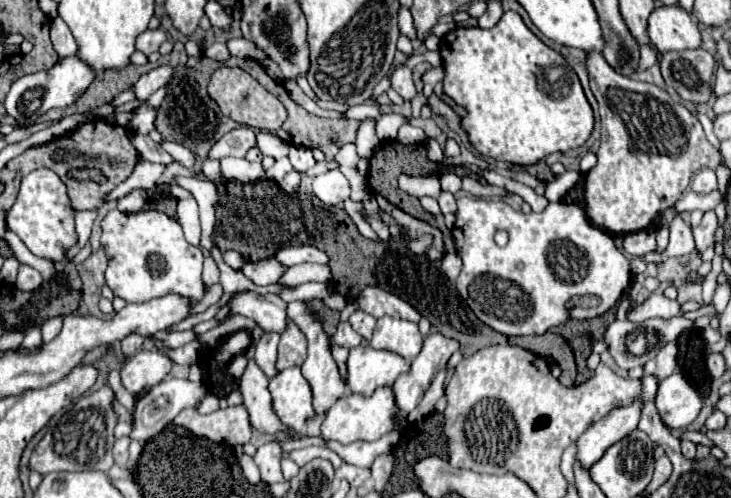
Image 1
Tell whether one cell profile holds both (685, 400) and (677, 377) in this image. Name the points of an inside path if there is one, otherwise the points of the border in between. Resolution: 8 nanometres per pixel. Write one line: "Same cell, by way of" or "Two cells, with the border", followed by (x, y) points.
Same cell, by way of (683, 389)

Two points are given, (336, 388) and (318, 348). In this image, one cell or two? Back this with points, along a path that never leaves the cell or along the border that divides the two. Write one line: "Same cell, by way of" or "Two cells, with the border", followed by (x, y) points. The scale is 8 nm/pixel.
Same cell, by way of (325, 388)

